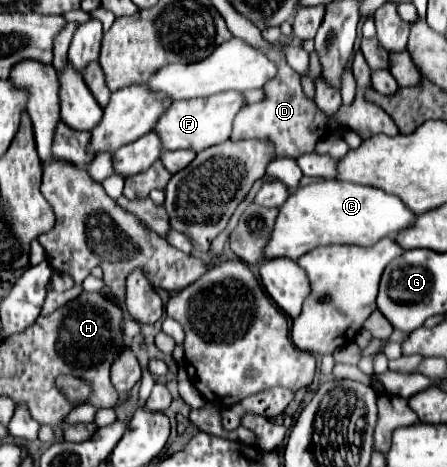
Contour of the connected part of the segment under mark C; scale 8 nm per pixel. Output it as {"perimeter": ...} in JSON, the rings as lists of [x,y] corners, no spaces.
{"perimeter":[[[316,181],[300,187],[278,209],[272,237],[264,247],[264,259],[298,259],[320,245],[360,245],[372,247],[382,237],[394,239],[398,231],[410,227],[416,215],[396,197],[376,187],[346,181]]]}

